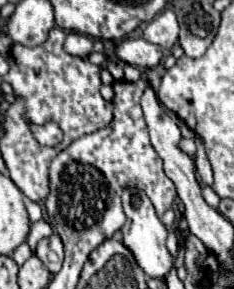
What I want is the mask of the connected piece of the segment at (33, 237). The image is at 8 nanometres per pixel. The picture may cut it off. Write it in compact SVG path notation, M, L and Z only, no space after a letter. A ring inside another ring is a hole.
M41 218L39 222L33 222L33 224L31 224L31 232L29 232L27 244L31 246L31 250L35 250L37 242L39 242L41 238L45 238L45 236L51 236L51 234L53 234L51 224L49 224L45 218Z

